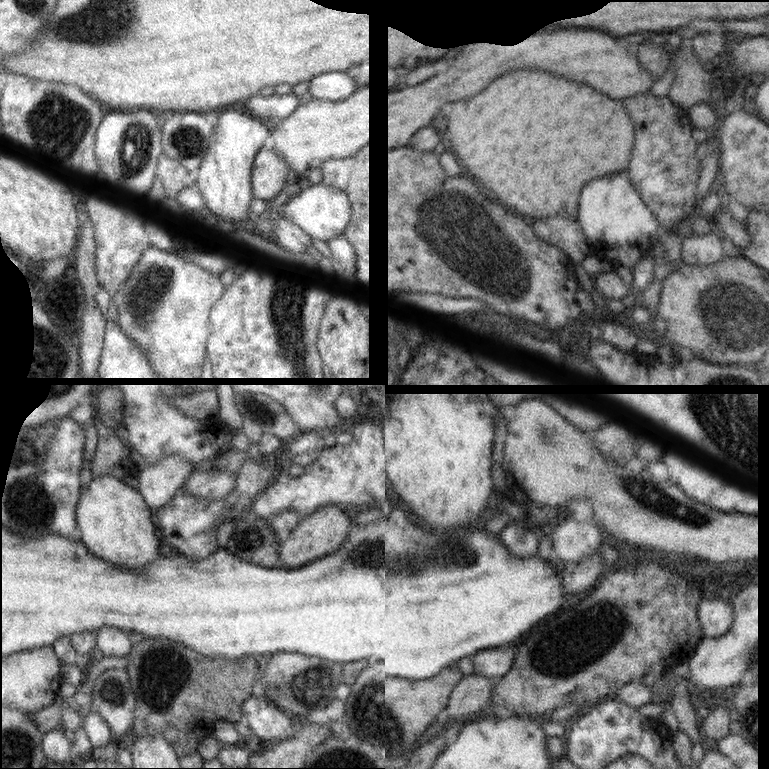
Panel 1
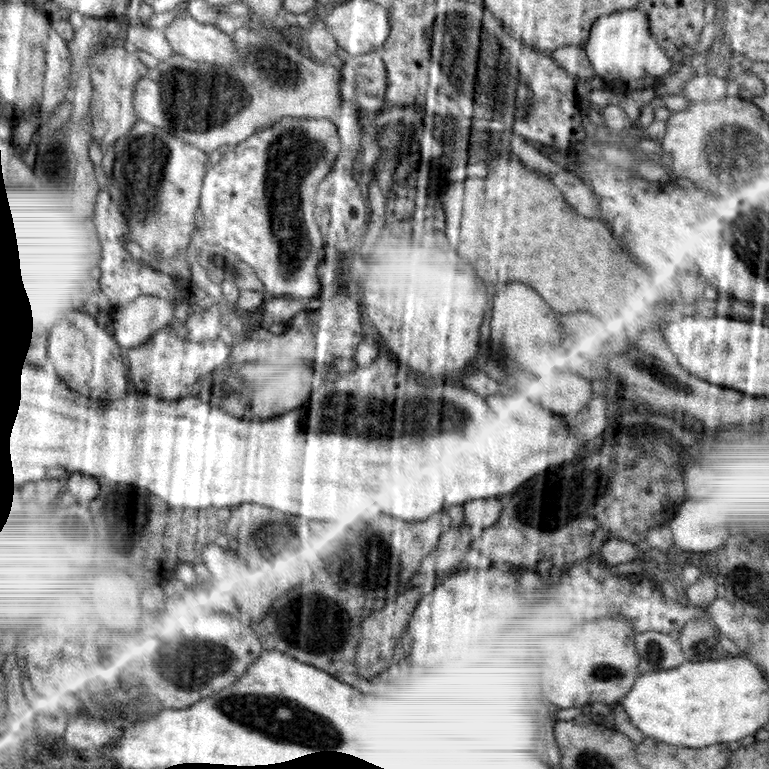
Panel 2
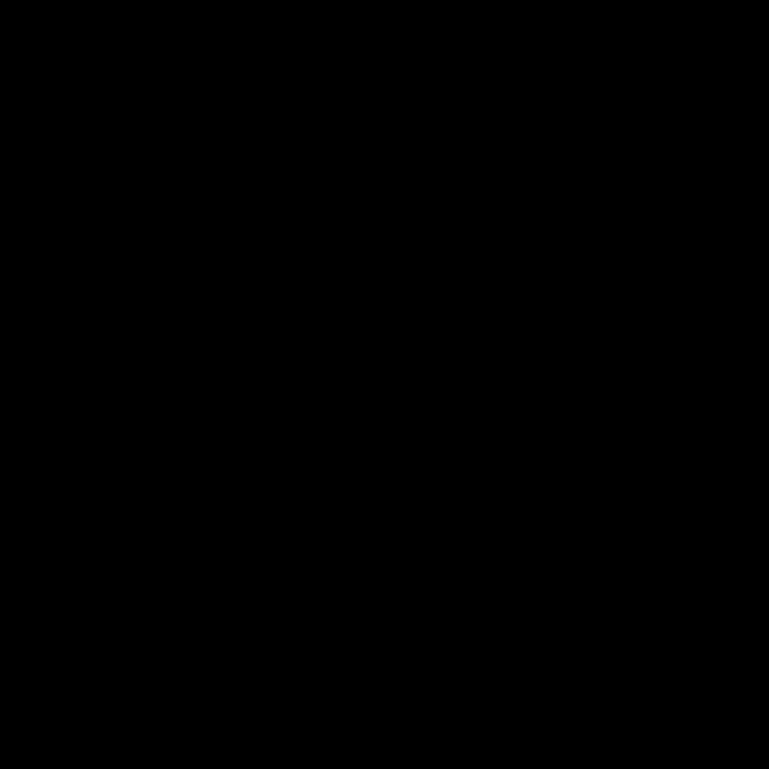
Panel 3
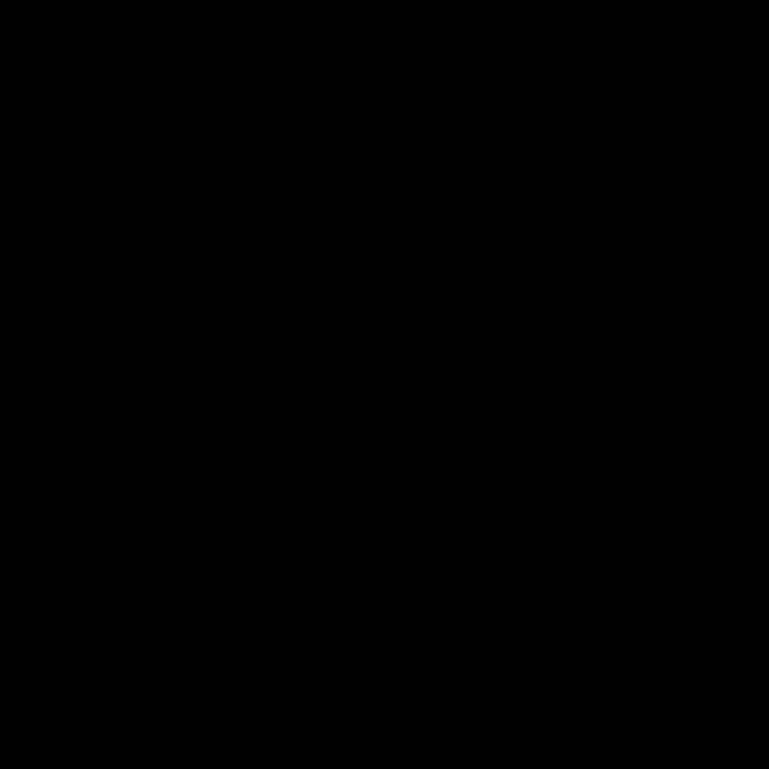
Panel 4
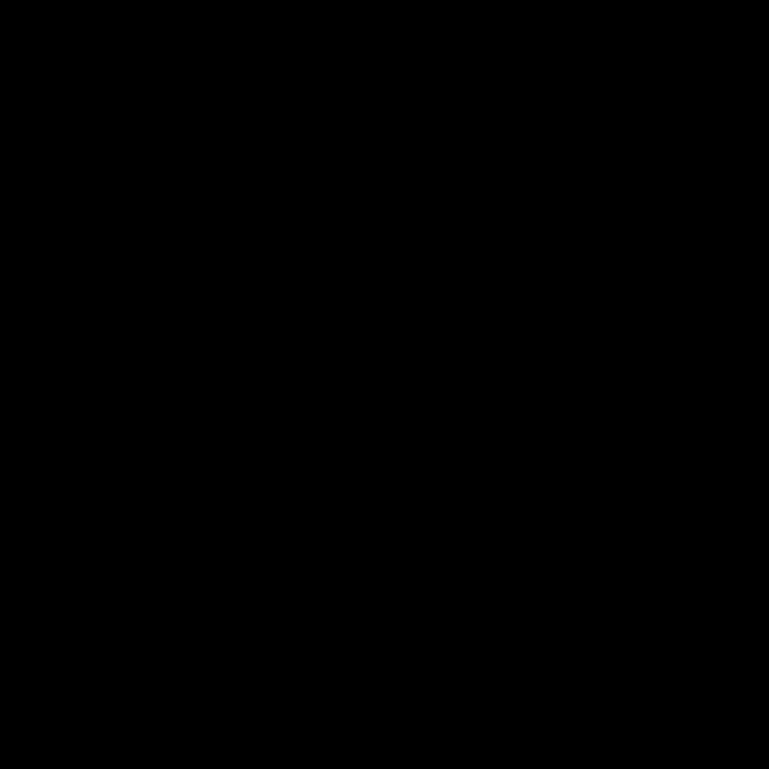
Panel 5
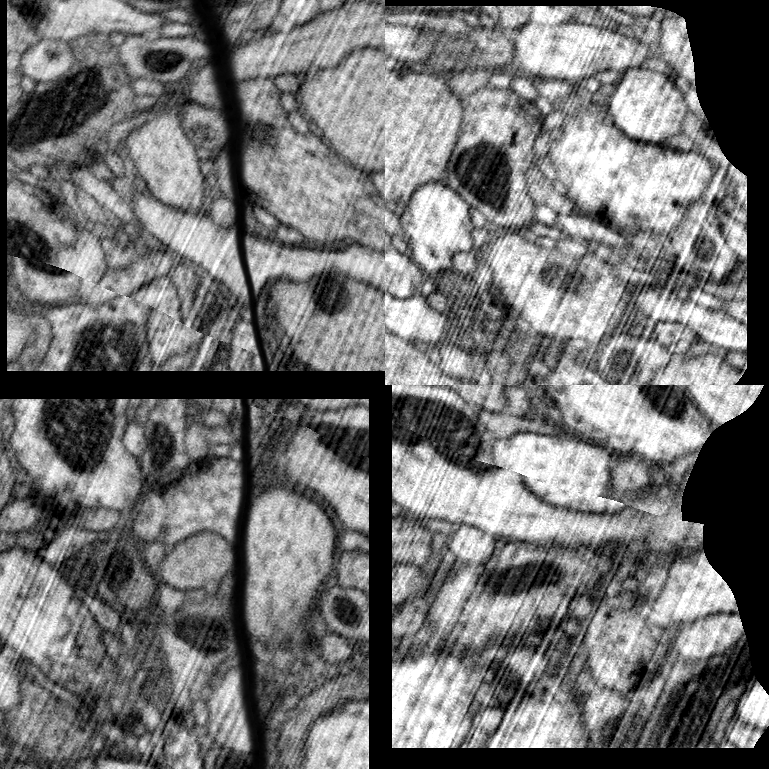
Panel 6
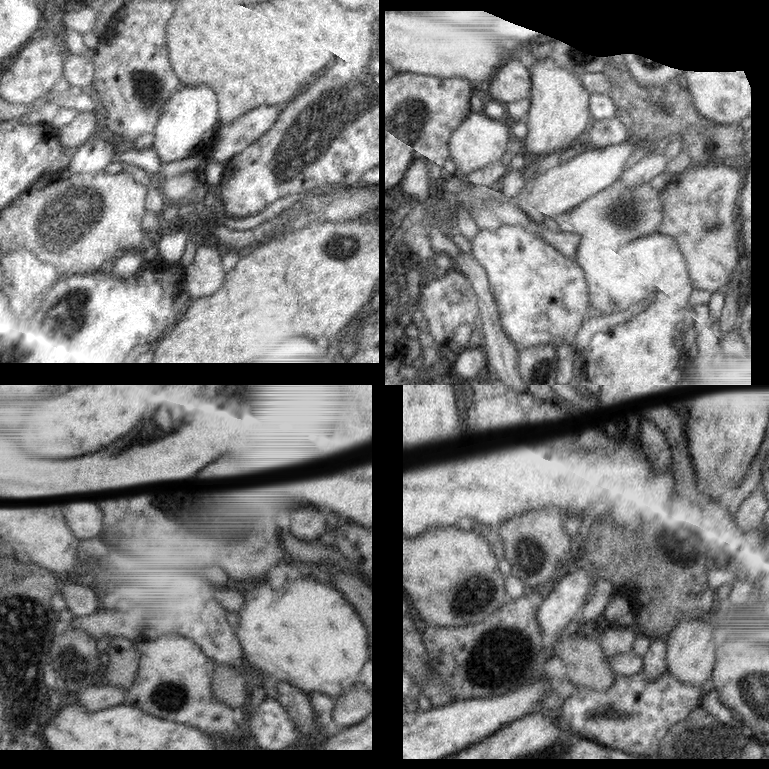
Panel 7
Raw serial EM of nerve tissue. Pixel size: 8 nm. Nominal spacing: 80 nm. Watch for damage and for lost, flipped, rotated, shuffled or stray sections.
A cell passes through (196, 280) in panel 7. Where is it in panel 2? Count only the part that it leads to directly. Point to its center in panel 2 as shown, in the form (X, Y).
(582, 199)

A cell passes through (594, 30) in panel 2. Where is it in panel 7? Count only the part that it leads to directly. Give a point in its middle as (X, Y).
(192, 116)

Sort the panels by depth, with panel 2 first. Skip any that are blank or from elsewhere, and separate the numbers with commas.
2, 1, 7, 6

